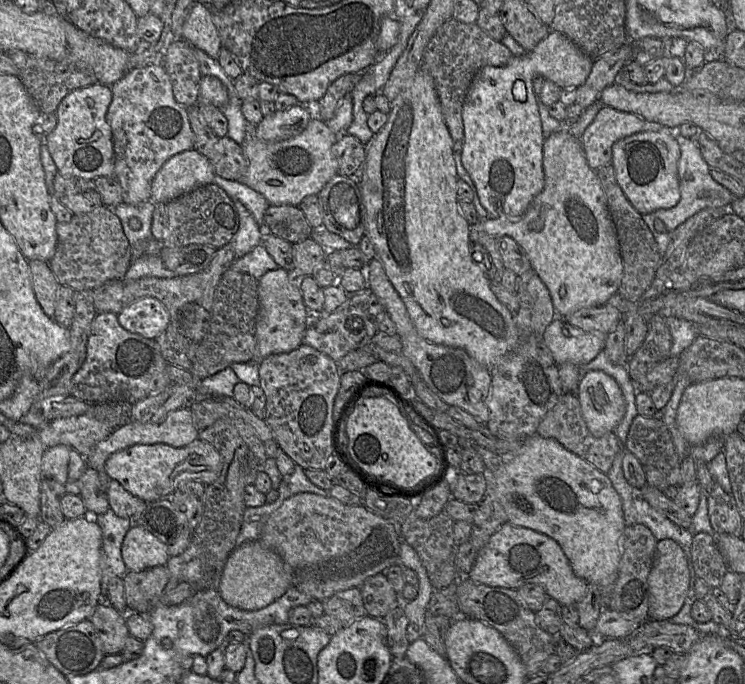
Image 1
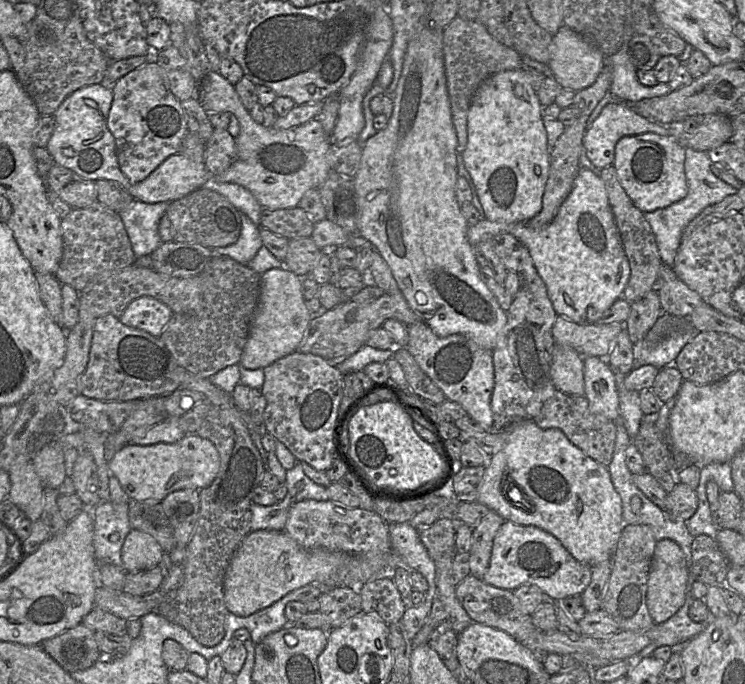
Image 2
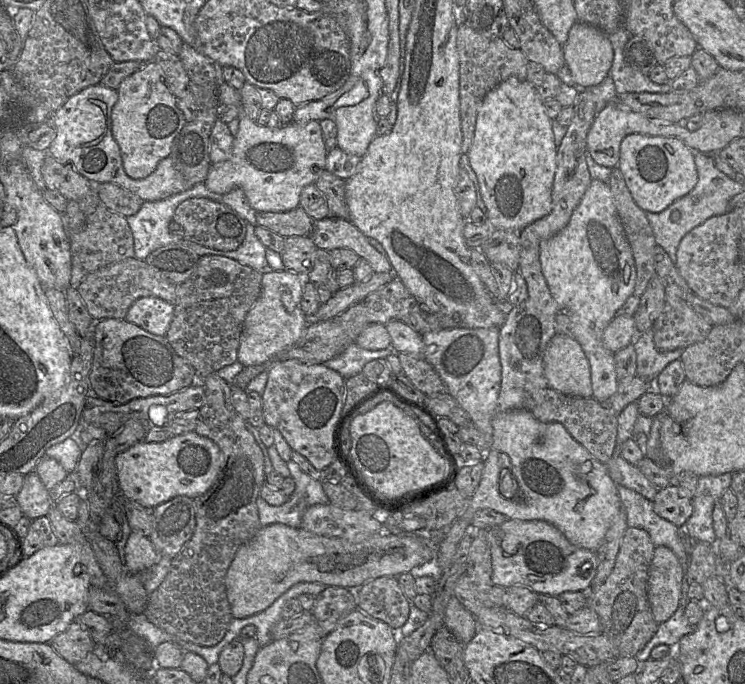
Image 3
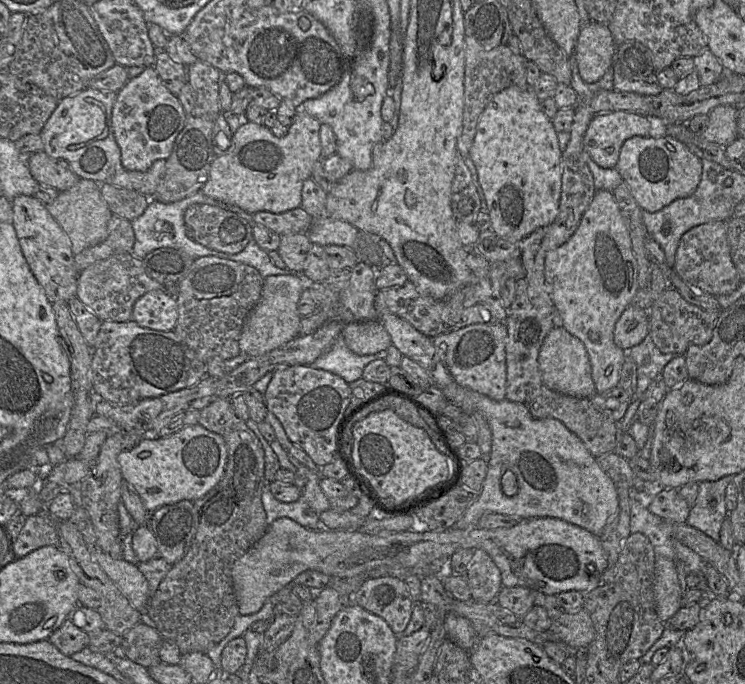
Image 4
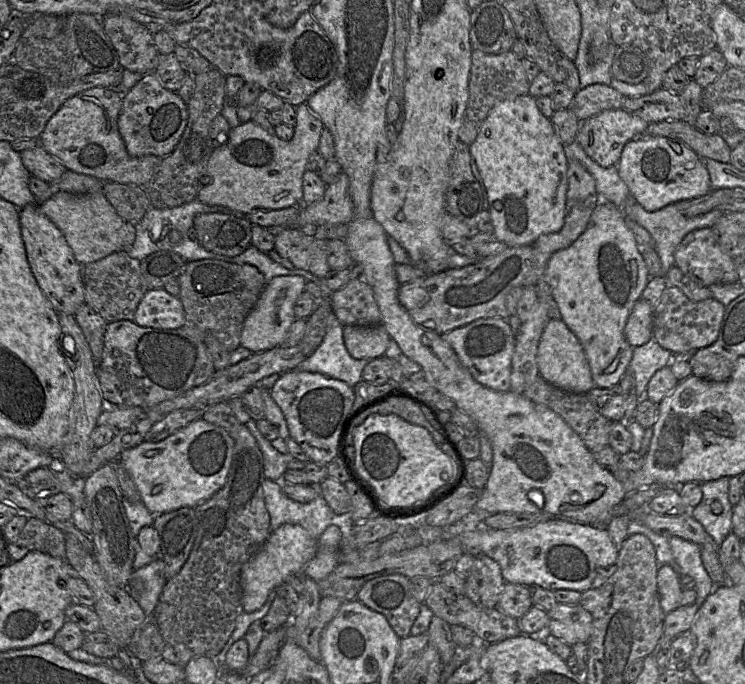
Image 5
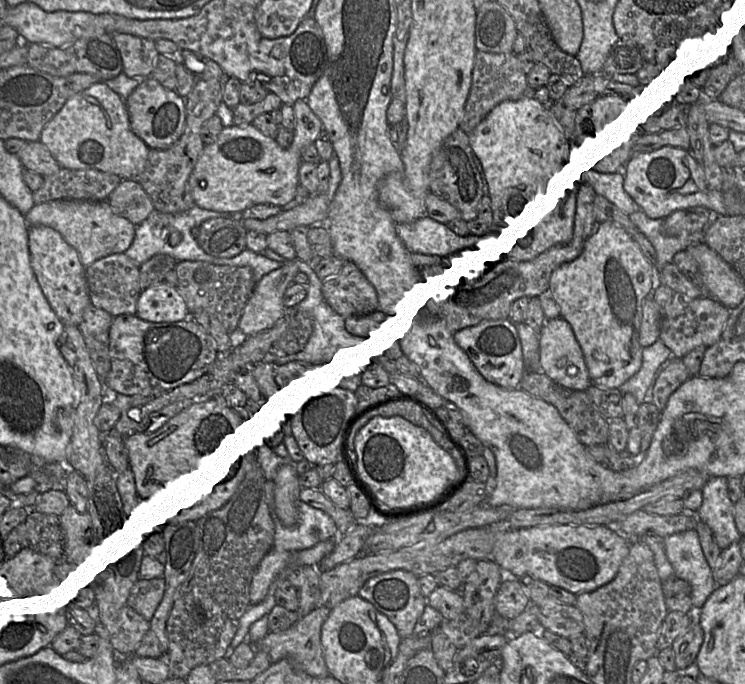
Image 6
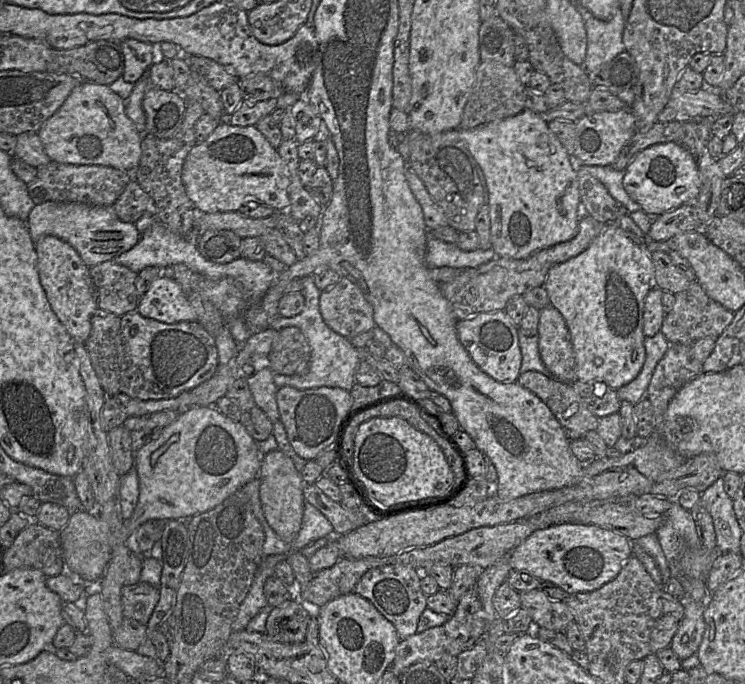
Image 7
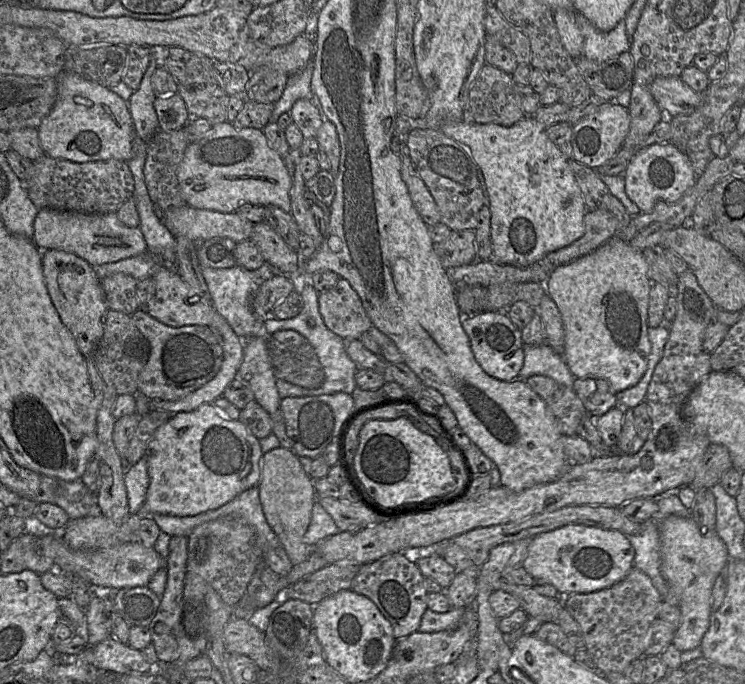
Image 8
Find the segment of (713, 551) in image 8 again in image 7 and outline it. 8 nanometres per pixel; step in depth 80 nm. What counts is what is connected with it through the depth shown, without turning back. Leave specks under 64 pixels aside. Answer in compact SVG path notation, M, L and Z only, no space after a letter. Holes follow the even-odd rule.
M686 594L684 600L681 599L679 602L684 606L684 615L679 622L678 630L670 647L683 661L696 654L702 642L705 631L704 610L706 601L695 601Z

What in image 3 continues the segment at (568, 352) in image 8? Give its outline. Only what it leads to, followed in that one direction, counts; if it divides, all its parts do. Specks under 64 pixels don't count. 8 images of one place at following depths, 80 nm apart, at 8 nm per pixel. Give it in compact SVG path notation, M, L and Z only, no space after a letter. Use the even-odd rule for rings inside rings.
M592 179L567 226L556 235L541 242L540 262L542 273L559 311L565 313L570 319L570 334L579 342L589 361L592 397L601 403L617 391L618 385L614 353L604 347L602 335L608 324L616 317L616 312L633 295L636 282L632 250L607 183Z

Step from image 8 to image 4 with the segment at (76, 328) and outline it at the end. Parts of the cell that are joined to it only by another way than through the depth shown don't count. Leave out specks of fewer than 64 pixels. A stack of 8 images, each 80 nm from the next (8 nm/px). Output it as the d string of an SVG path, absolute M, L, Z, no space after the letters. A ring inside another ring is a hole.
M19 195L11 201L13 227L23 256L50 303L68 302L77 296L78 275L71 242L48 212L46 205L34 196Z

